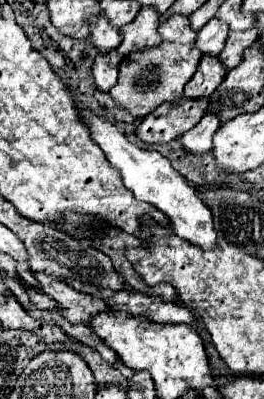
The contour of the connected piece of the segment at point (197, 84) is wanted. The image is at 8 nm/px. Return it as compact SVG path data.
M203 55L195 75L185 85L185 97L189 97L189 99L209 97L217 89L217 85L223 81L225 73L227 73L227 69L219 63L217 57Z

